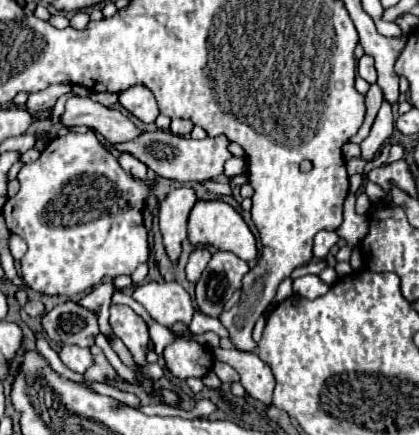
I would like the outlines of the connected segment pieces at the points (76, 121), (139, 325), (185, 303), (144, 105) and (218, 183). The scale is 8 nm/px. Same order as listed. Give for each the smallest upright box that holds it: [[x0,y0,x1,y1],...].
[[63,96,143,144],[109,304,149,364],[133,282,195,328],[119,86,159,122],[203,178,231,196]]

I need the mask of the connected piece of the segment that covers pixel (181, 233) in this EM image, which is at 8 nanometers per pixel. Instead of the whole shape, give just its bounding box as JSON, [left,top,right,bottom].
[159,188,195,262]

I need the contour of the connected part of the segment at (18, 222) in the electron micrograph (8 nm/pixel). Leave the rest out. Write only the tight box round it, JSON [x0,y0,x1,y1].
[3,132,155,296]

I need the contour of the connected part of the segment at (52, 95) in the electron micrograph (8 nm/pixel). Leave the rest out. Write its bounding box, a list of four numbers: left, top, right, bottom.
[25,86,71,114]

